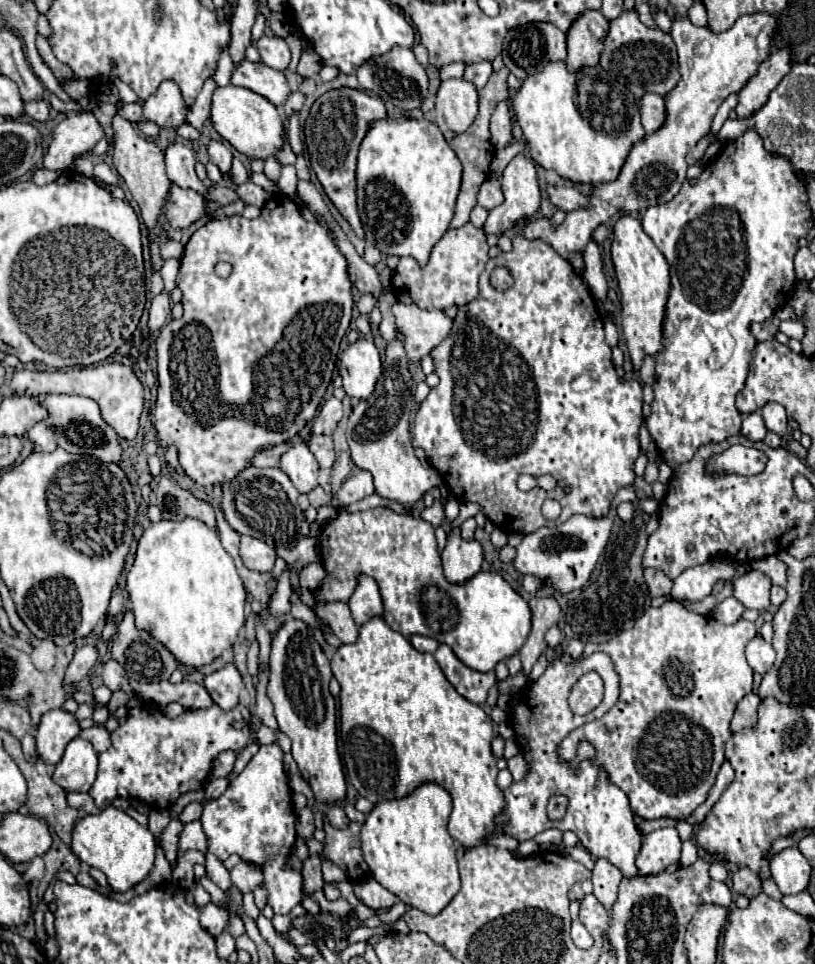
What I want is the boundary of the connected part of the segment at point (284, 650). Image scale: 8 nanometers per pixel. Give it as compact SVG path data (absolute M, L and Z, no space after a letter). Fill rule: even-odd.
M287 618L271 642L271 674L267 694L275 706L275 716L281 732L293 742L293 758L311 784L315 798L323 802L345 800L345 774L337 752L337 714L335 700L329 692L331 668L325 652L315 640L311 628L297 618Z

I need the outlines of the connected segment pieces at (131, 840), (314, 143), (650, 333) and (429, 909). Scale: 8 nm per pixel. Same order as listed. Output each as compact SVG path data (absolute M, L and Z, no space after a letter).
M107 806L101 814L87 814L75 824L71 850L81 862L105 872L109 886L115 892L127 892L151 872L155 858L155 838L127 812Z
M339 88L319 96L305 120L305 146L311 158L311 168L333 206L351 224L359 238L365 238L365 232L355 208L355 162L359 144L369 130L369 124L379 118L387 118L381 98L353 88Z
M625 214L613 226L613 242L611 242L611 258L617 272L619 292L621 292L621 326L623 336L629 346L629 354L633 366L639 370L643 356L663 350L663 316L665 302L669 294L669 264L665 256L657 250L653 240L643 232L639 218Z
M425 782L403 798L377 802L361 830L363 854L373 878L399 900L427 914L439 914L459 892L457 846L447 832L449 814L449 792L435 782Z

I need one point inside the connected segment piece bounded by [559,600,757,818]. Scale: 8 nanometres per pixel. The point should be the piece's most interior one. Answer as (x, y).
(666, 766)

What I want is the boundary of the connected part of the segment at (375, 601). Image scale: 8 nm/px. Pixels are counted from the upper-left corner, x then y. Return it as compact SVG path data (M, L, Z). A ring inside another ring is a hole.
M359 574L357 586L347 604L351 608L351 614L357 626L369 622L373 616L383 614L383 600L381 600L377 582L365 574Z

